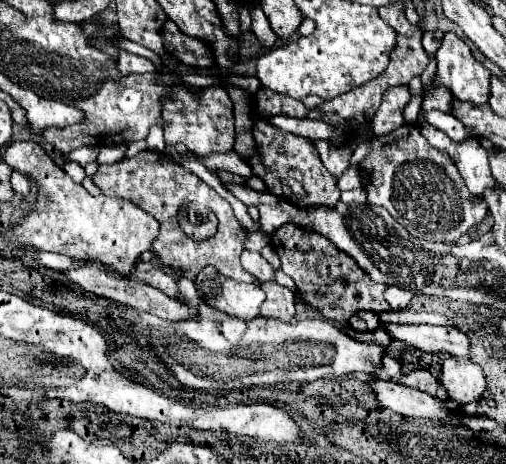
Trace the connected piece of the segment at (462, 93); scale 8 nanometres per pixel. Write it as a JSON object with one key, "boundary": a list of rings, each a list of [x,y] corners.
{"boundary":[[[446,31],[442,45],[436,53],[438,59],[438,69],[436,69],[436,79],[430,83],[430,87],[446,87],[454,99],[458,101],[468,101],[472,105],[484,105],[490,99],[490,71],[474,59],[470,47],[454,33],[454,31]]]}

